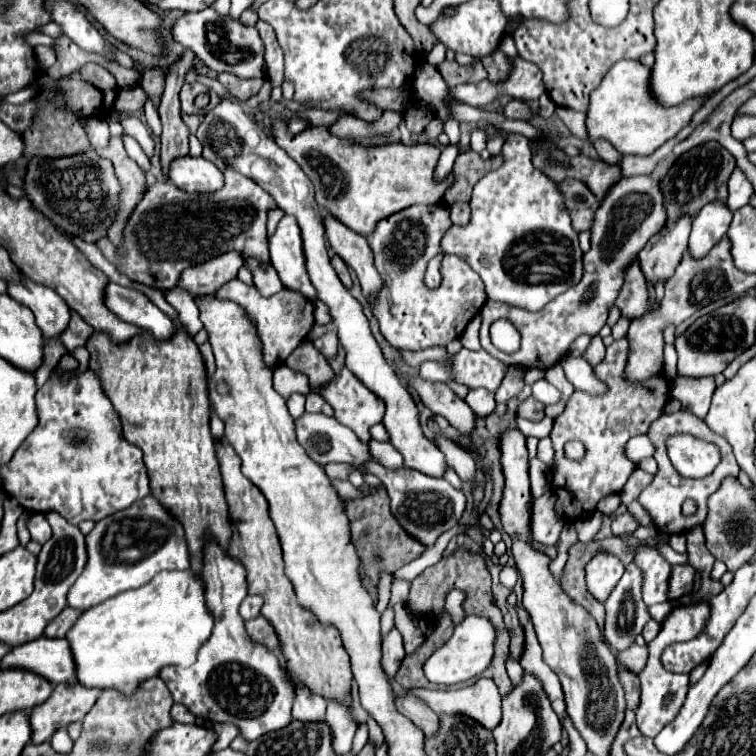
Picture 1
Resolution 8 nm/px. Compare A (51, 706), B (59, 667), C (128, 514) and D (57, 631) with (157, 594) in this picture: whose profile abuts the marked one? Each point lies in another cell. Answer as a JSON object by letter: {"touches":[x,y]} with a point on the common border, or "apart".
{"A":{"touches":[88,686]},"B":{"touches":[73,656]},"C":{"touches":[137,587]},"D":{"touches":[74,623]}}

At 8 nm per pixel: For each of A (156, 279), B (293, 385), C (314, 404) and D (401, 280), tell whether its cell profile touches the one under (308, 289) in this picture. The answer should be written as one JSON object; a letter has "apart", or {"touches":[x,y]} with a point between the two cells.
{"A":{"touches":[267,250]},"B":"apart","C":"apart","D":"apart"}

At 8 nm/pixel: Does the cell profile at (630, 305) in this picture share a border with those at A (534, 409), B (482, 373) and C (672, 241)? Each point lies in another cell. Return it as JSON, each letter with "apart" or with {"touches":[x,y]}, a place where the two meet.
{"A":"apart","B":"apart","C":{"touches":[641,268]}}

